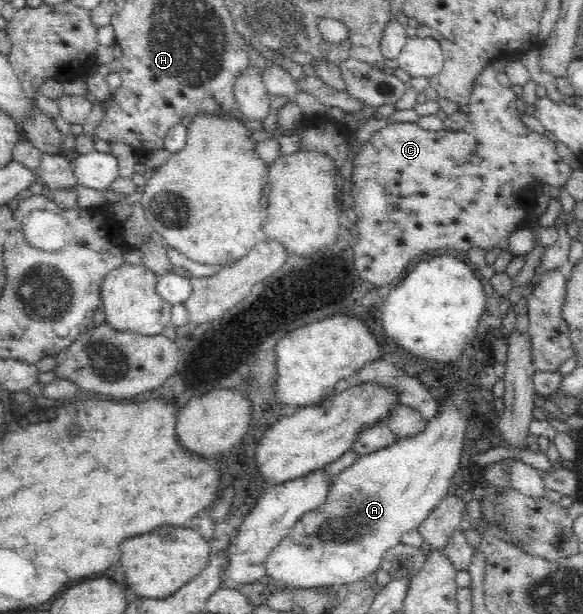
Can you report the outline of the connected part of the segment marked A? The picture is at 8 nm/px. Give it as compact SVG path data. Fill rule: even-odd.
M468 387L459 388L455 394L447 396L449 400L443 404L439 403L439 412L427 422L427 428L423 432L419 432L417 436L411 436L411 438L398 439L395 444L387 445L385 448L379 448L371 454L360 455L359 460L345 468L341 474L333 476L332 483L332 492L329 492L327 495L327 500L311 510L311 512L305 512L297 522L293 525L293 528L287 533L287 536L283 537L283 540L269 553L269 556L265 561L266 575L273 580L279 580L280 583L284 583L289 588L311 588L311 587L322 587L322 586L334 586L335 588L349 584L359 579L362 579L364 576L375 573L376 570L381 568L380 562L383 556L383 553L394 546L397 546L401 542L402 534L409 532L410 530L416 529L426 518L427 515L443 500L448 494L448 487L450 487L451 479L454 478L455 473L464 466L465 454L466 451L463 448L465 444L465 429L467 428L468 418L471 415L470 402L468 399L470 391Z

